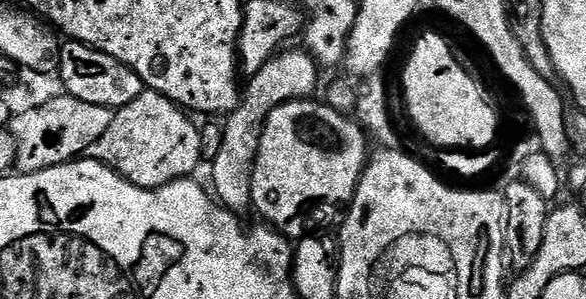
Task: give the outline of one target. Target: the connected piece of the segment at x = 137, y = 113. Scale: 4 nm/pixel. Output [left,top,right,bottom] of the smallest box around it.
[86,90,202,189]

